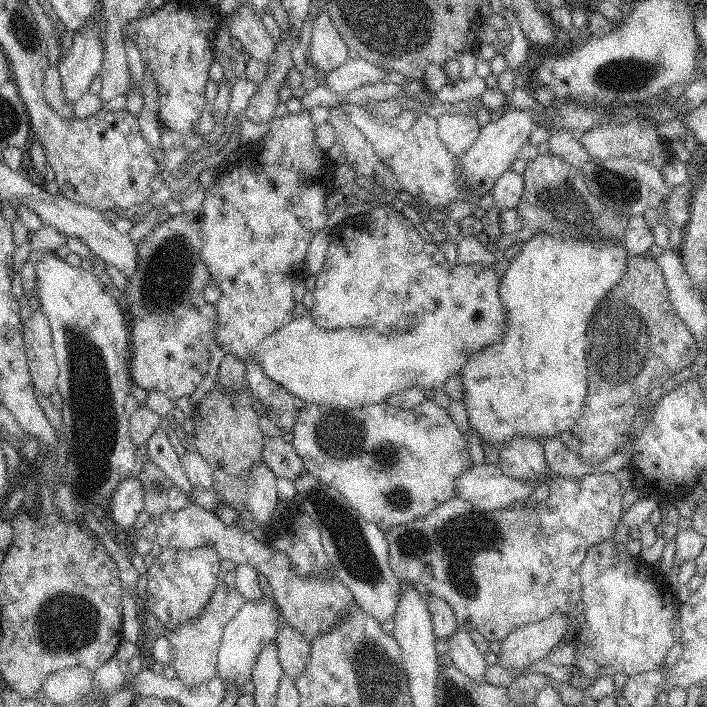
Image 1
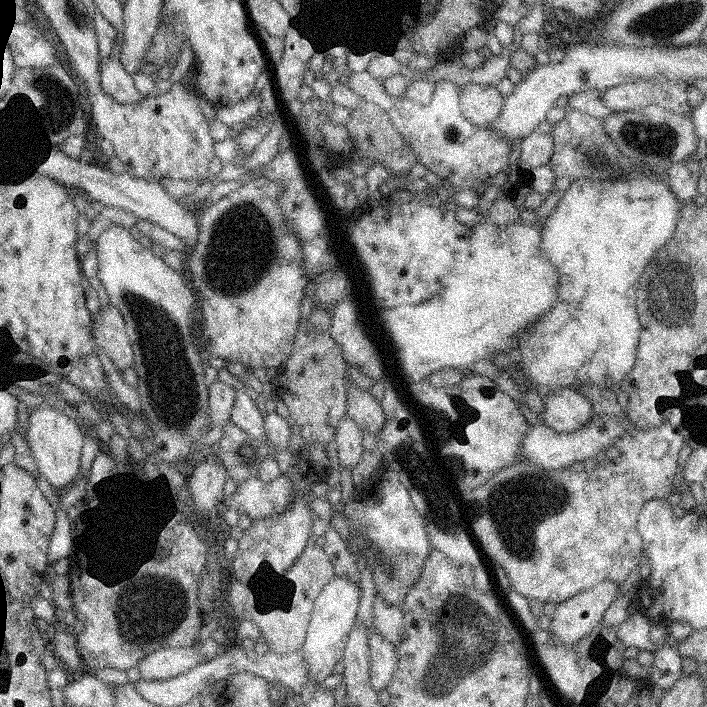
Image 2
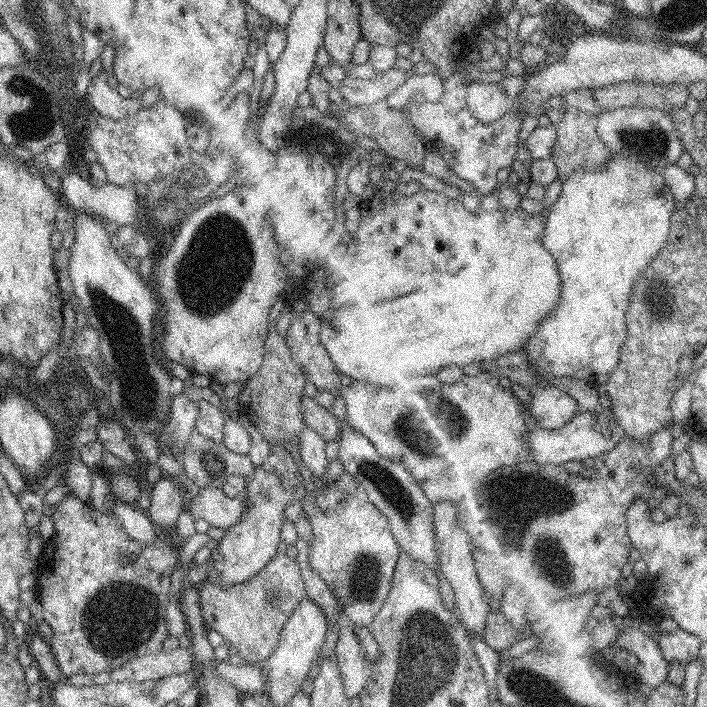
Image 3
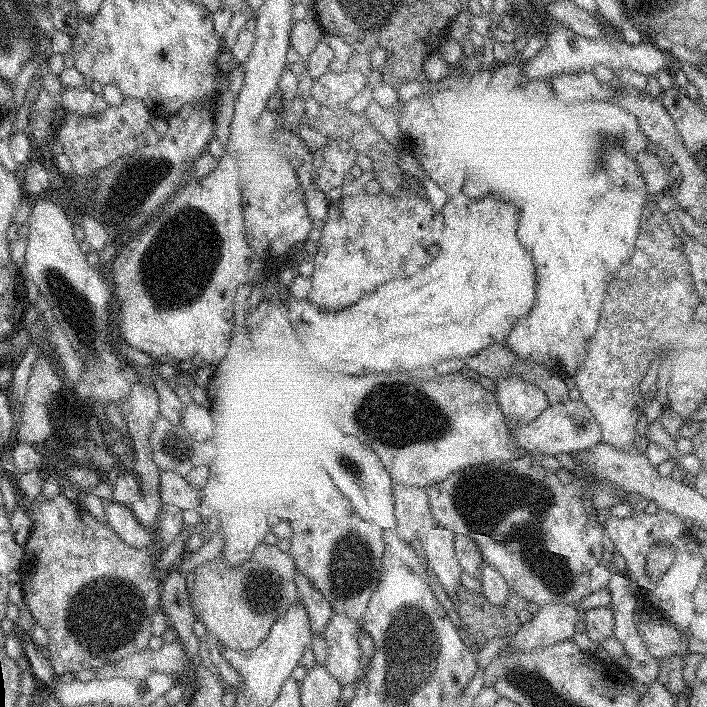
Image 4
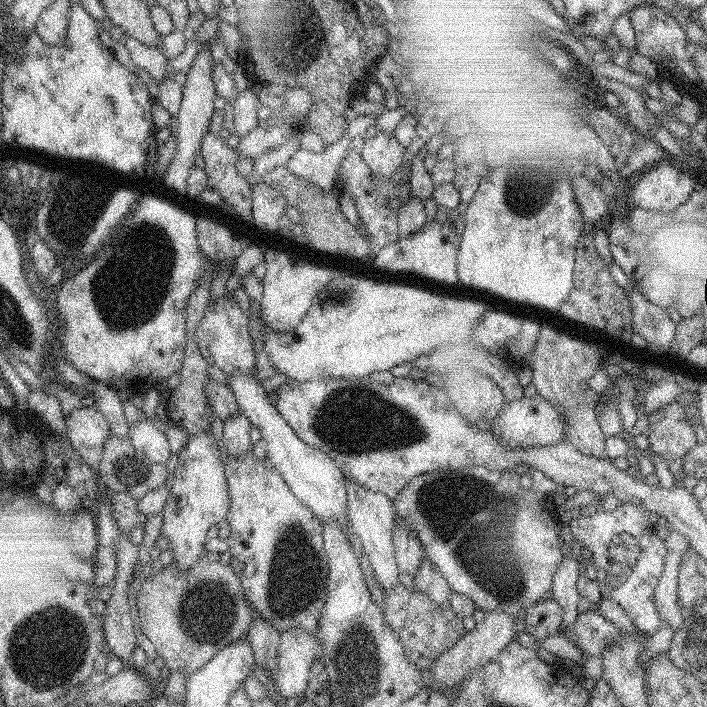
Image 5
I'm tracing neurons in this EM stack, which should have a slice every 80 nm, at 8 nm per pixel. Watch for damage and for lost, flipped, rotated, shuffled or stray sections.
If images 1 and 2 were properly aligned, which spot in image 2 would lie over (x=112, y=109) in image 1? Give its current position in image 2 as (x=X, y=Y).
(x=166, y=87)

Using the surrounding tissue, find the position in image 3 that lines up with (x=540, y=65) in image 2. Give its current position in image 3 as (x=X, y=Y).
(x=543, y=63)

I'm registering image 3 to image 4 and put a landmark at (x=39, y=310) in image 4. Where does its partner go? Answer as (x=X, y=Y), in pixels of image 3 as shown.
(x=76, y=319)

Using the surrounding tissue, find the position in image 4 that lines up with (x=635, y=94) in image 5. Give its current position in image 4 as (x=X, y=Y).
(x=705, y=72)

